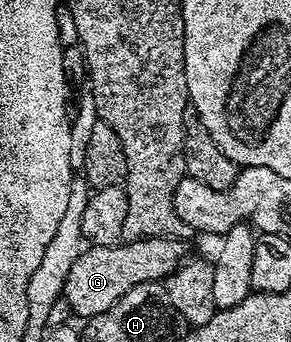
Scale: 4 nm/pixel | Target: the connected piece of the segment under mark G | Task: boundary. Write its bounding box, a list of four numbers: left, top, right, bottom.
[62,236,187,318]

